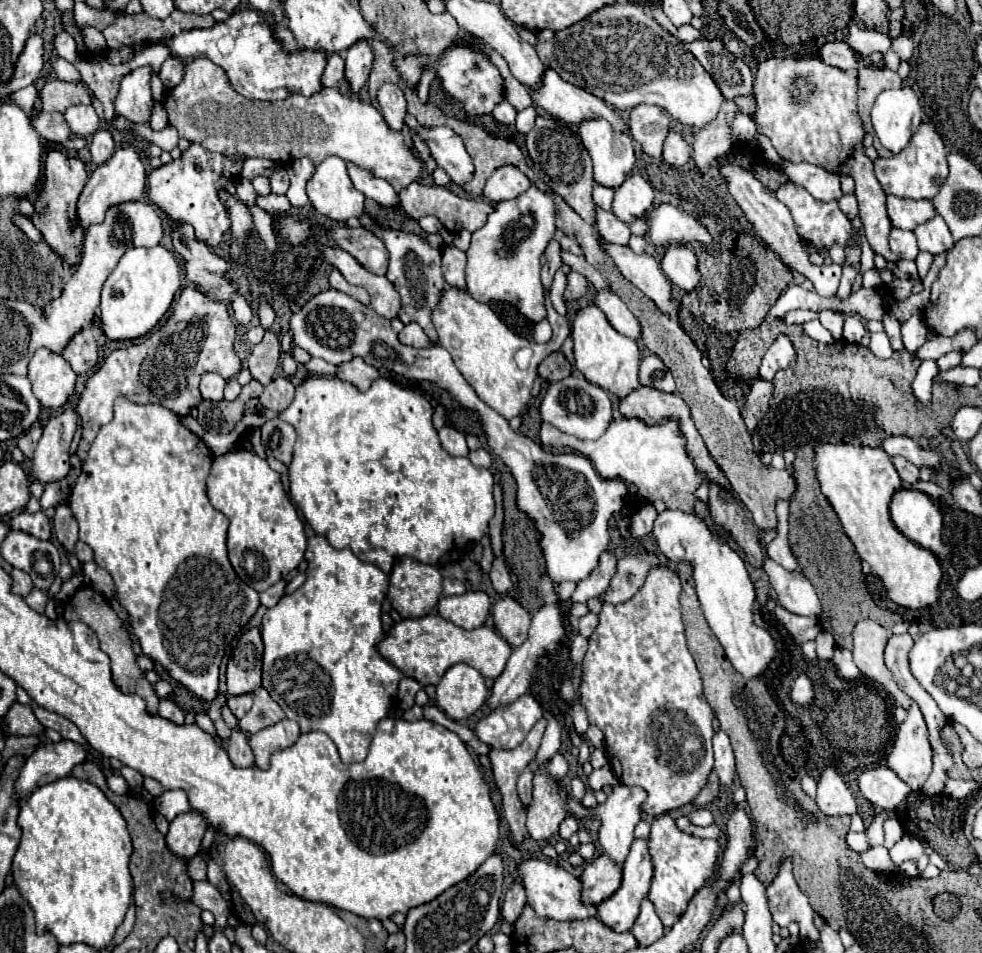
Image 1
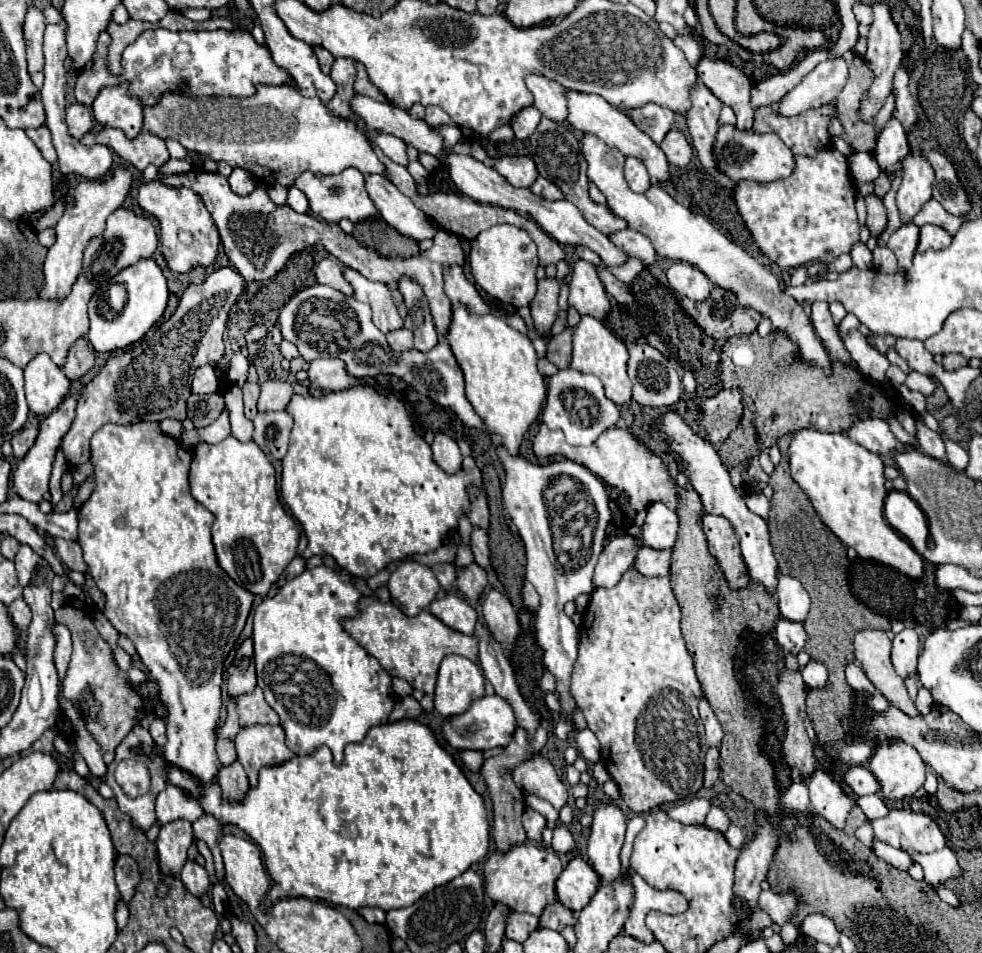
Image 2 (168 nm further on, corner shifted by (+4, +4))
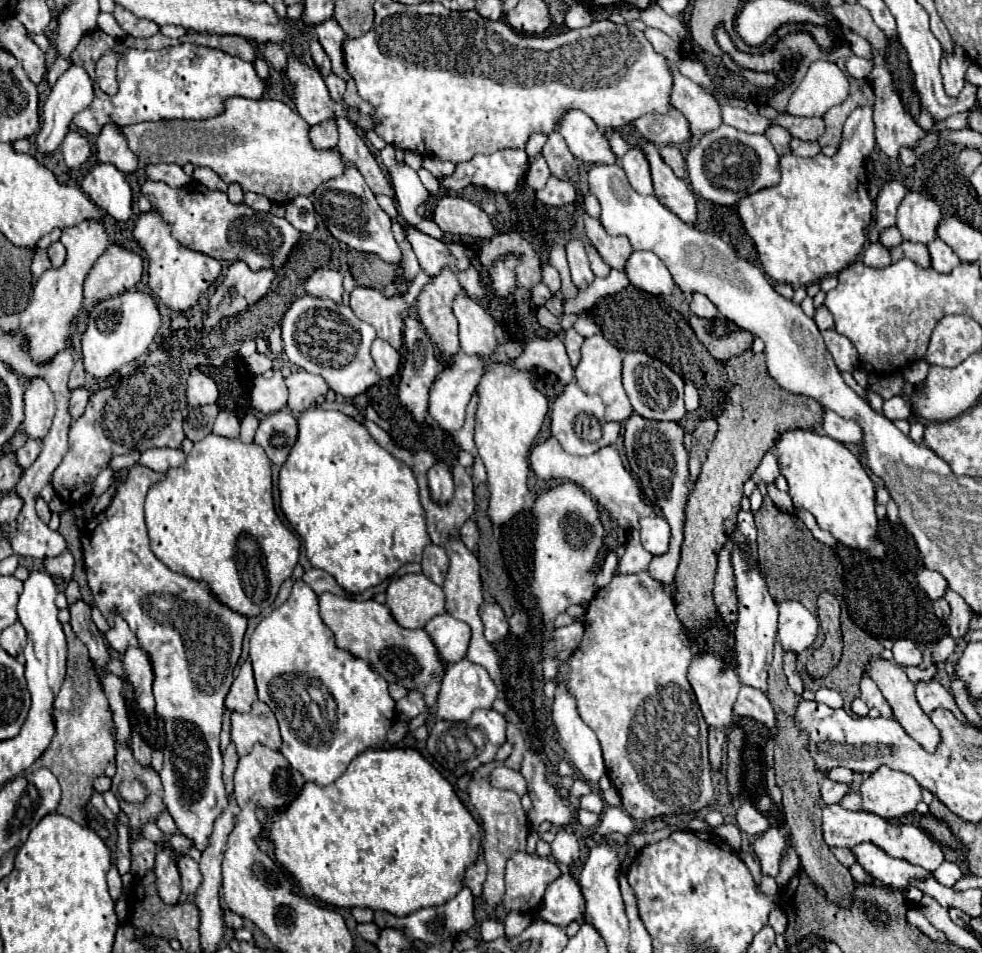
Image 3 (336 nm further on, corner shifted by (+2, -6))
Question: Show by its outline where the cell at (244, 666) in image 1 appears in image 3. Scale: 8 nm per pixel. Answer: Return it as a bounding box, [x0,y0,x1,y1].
[226,660,258,712]

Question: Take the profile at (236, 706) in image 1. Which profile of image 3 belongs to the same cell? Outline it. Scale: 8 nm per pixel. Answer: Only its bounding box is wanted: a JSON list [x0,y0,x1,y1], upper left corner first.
[224,742,238,794]

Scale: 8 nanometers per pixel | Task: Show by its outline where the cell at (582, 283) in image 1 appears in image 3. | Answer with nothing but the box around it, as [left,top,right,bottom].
[542,264,560,294]

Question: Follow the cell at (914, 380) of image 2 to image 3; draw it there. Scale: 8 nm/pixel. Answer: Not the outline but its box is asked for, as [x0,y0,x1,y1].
[884,396,908,420]

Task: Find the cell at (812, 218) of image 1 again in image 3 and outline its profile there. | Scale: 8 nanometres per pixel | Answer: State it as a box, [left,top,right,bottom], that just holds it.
[738,106,876,286]

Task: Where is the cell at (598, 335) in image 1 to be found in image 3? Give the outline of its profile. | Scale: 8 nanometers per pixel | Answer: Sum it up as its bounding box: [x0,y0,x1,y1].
[574,334,634,422]

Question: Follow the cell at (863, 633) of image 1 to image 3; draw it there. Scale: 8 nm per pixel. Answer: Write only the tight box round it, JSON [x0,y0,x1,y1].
[868,656,940,750]

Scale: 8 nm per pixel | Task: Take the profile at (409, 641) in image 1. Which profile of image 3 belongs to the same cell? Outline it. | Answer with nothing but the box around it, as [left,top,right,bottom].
[320,592,448,736]

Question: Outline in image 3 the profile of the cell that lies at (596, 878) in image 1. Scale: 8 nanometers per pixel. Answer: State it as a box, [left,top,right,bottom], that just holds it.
[538,874,584,926]

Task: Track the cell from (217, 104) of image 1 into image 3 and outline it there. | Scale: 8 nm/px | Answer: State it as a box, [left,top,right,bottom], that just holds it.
[122,96,344,204]

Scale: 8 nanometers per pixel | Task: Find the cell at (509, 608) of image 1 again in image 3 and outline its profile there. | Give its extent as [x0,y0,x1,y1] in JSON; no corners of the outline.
[482,604,508,642]

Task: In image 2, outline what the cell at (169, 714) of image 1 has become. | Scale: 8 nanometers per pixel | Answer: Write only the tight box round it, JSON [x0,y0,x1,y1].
[148,718,166,748]

